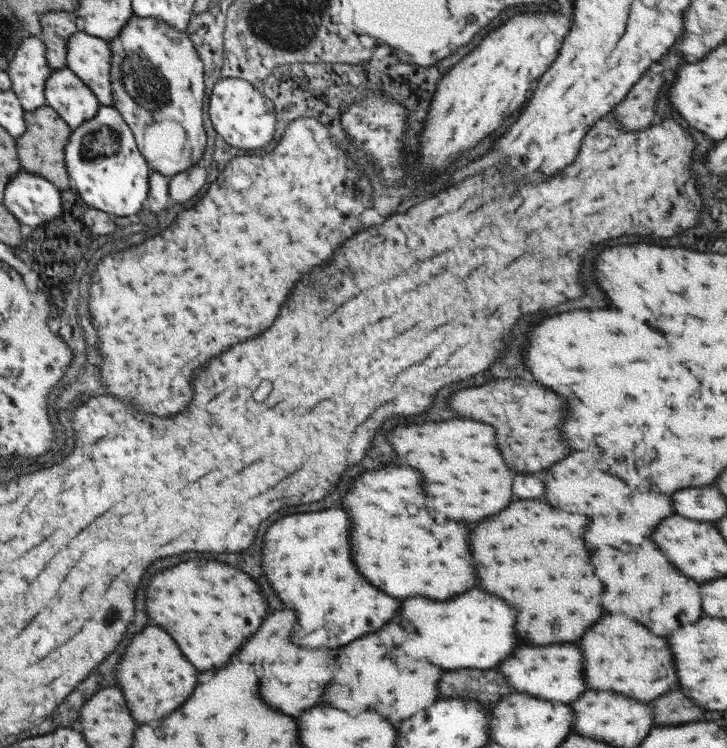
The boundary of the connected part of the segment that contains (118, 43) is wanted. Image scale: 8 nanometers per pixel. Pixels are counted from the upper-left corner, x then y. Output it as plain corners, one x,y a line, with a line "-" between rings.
135,14
120,32
108,40
112,49
110,80
114,93
113,106
120,111
122,119
134,133
137,147
152,171
164,176
174,176
198,165
206,150
204,129
204,68
187,32
161,22
158,18
140,18

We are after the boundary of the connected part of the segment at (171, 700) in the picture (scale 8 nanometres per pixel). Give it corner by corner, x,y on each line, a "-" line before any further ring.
146,628
142,634
132,638
126,648
122,662
118,664
118,686
124,690
126,702
134,720
150,722
160,720
172,710
180,708
198,684
198,670
186,660
178,644
162,628

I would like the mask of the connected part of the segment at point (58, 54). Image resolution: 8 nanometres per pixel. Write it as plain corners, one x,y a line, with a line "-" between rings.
44,12
41,15
40,36
46,45
46,62
51,69
66,68
68,38
78,32
74,12

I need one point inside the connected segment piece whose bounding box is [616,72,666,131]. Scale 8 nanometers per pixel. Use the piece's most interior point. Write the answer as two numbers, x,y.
638,108

